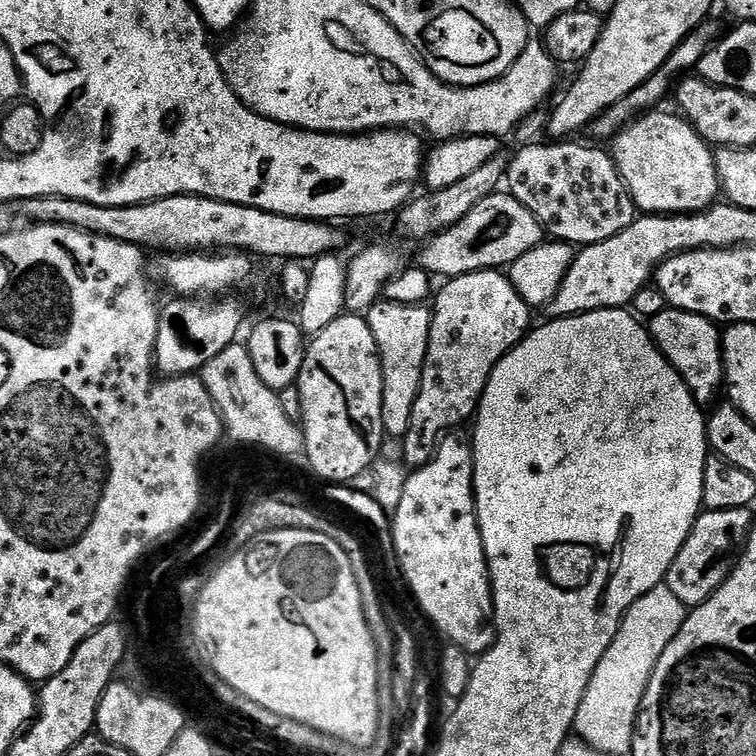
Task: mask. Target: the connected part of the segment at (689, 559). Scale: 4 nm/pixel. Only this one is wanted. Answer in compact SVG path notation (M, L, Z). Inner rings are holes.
M746 508L701 511L686 542L682 542L682 550L678 550L678 558L674 558L666 577L668 588L674 590L678 602L682 602L685 608L691 610L706 602L722 586L722 582L726 582L748 542L748 532L754 526L752 514Z

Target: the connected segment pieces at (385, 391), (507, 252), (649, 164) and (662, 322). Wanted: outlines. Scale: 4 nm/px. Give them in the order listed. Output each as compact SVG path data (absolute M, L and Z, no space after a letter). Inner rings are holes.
M387 302L373 304L366 313L366 319L374 334L374 342L378 346L378 354L382 362L382 382L384 383L382 386L382 426L389 437L403 438L410 426L410 414L414 414L414 402L422 386L422 370L430 342L432 313L433 309L424 304L390 304Z
M497 190L475 204L466 218L423 241L419 245L418 264L436 278L504 270L515 260L522 258L526 250L534 250L534 246L545 243L545 240L546 233L538 218L534 218L534 214L530 214L530 210L526 210L526 206L522 206L522 202L515 200L507 191Z
M652 110L647 114L641 115L639 118L633 119L627 126L621 127L615 133L614 139L611 141L610 155L613 162L616 163L617 170L620 171L622 182L627 186L628 193L632 195L632 200L635 202L637 209L644 214L667 214L670 216L679 216L681 214L691 214L700 212L704 208L710 208L717 203L718 197L721 195L720 179L716 170L716 157L713 149L710 147L707 140L703 140L700 135L692 129L692 125L687 120L679 115L671 116L668 112L660 112L661 110Z
M668 306L664 312L650 320L650 331L657 348L668 359L670 366L678 370L678 374L692 391L696 403L701 406L711 405L716 391L719 388L721 391L725 383L721 329L704 316Z

